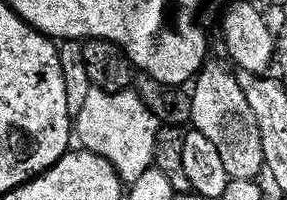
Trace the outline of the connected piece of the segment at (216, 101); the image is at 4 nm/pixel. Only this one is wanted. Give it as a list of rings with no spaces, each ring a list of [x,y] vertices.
[[[212,65],[209,69],[207,66],[196,74],[192,87],[191,128],[198,130],[210,143],[214,143],[214,151],[218,151],[218,159],[222,159],[222,167],[229,178],[259,178],[259,173],[265,168],[259,127],[235,76],[231,72],[227,73],[220,65]]]

